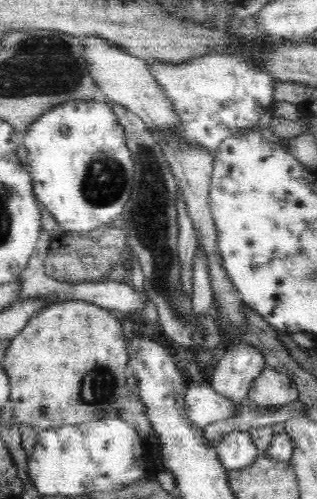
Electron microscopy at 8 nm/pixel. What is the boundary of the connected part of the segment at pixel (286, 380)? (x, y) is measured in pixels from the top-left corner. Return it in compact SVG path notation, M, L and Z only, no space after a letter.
M267 366L251 383L246 398L252 407L267 410L281 404L298 401L298 392L291 378Z

